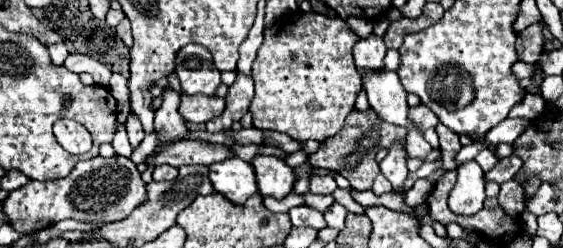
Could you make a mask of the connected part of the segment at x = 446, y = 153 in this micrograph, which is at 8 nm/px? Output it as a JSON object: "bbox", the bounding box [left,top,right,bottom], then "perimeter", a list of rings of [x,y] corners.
{"bbox":[431,123,461,183],"perimeter":[[[441,123],[435,127],[435,131],[437,131],[439,141],[441,141],[441,157],[443,157],[443,161],[445,161],[445,167],[443,167],[441,171],[437,171],[435,175],[431,175],[431,181],[433,181],[433,183],[441,177],[443,171],[447,171],[447,169],[457,169],[457,165],[453,163],[453,157],[455,157],[457,151],[461,149],[461,143],[459,143],[459,135],[457,135],[457,133],[449,131],[449,129],[447,129],[445,125],[441,125]]]}

